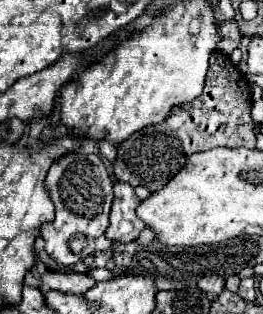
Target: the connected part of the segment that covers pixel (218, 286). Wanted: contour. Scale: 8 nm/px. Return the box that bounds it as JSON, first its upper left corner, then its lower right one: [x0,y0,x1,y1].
[198,275,224,297]

